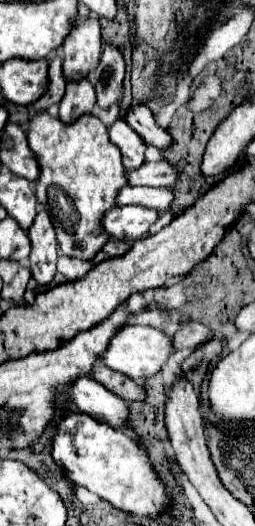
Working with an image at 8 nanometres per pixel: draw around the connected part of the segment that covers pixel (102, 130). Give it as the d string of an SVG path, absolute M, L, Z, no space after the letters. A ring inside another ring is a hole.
M36 113L30 119L28 127L28 143L40 163L40 177L36 181L36 197L42 207L50 213L52 225L56 229L60 251L66 257L76 257L82 261L92 261L92 257L108 243L110 235L102 227L102 217L108 209L116 207L116 193L124 185L128 185L126 169L122 165L122 153L108 139L108 127L94 115L82 115L76 123L64 125L60 119L54 119L50 113Z

